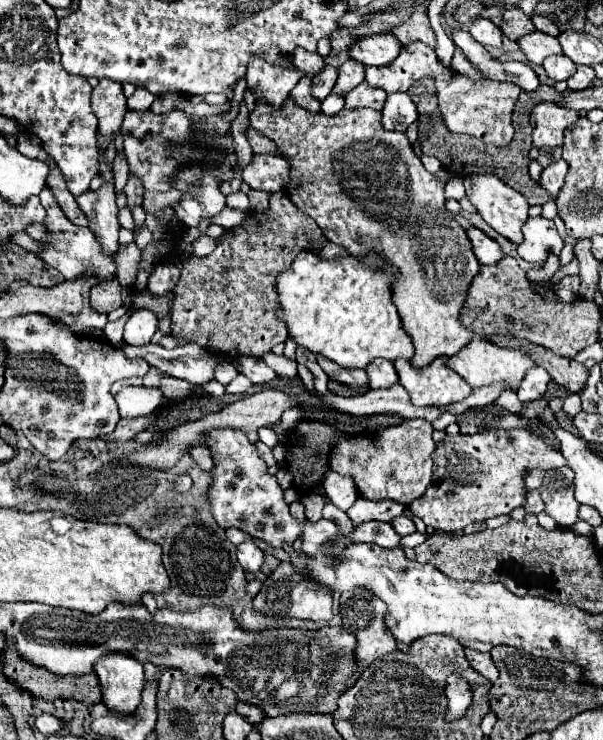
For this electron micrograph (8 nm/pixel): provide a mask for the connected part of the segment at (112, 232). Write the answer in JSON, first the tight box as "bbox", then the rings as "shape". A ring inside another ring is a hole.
{"bbox":[75,165,117,255],"shape":[[[99,165],[101,175],[105,175],[107,183],[99,191],[87,191],[85,195],[79,195],[75,201],[79,209],[89,219],[89,229],[99,239],[103,253],[113,255],[117,251],[117,205],[115,205],[115,191],[113,191],[113,179],[111,179],[111,165]]]}

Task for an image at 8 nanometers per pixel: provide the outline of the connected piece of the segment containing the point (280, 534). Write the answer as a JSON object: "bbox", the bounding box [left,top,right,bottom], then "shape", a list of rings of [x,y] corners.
{"bbox":[205,429,339,557],"shape":[[[211,429],[205,433],[205,445],[213,457],[213,483],[209,485],[211,515],[215,523],[223,529],[235,527],[255,539],[263,539],[273,549],[283,549],[291,545],[297,537],[303,539],[303,553],[315,557],[319,547],[327,541],[339,537],[339,529],[333,521],[321,519],[319,523],[295,521],[289,513],[289,505],[283,499],[283,489],[279,487],[275,475],[269,475],[265,461],[259,457],[257,447],[249,443],[247,435],[239,429]]]}

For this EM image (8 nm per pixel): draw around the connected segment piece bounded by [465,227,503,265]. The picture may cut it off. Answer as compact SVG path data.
M469 227L469 229L465 229L465 233L467 233L467 237L471 241L471 247L473 247L473 253L477 255L477 261L481 265L493 265L493 263L497 263L497 259L503 257L503 251L501 251L499 243L489 239L483 231L479 231L475 227Z

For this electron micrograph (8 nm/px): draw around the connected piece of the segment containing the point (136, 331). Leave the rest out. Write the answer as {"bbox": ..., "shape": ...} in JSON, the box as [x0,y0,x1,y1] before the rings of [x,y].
{"bbox":[125,309,157,345],"shape":[[[137,309],[125,323],[125,343],[127,345],[147,345],[157,331],[157,317],[149,309]]]}

